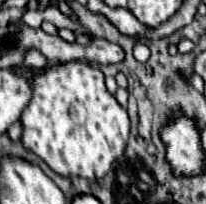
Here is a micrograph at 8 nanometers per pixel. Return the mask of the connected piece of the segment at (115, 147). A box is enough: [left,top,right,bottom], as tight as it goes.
[22,63,130,181]

